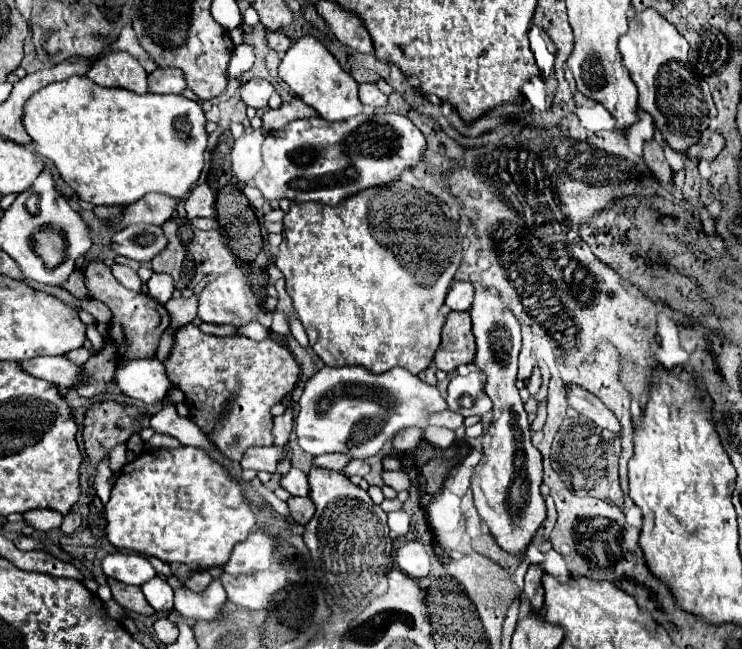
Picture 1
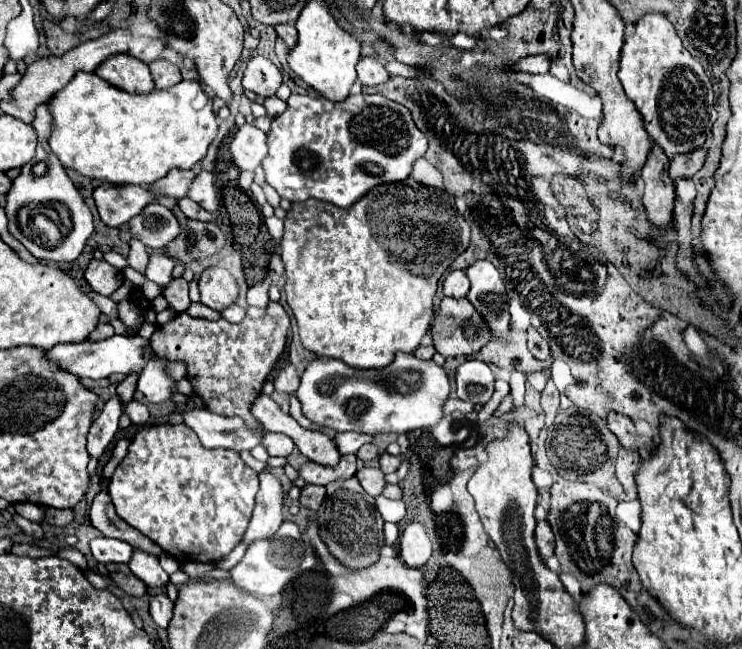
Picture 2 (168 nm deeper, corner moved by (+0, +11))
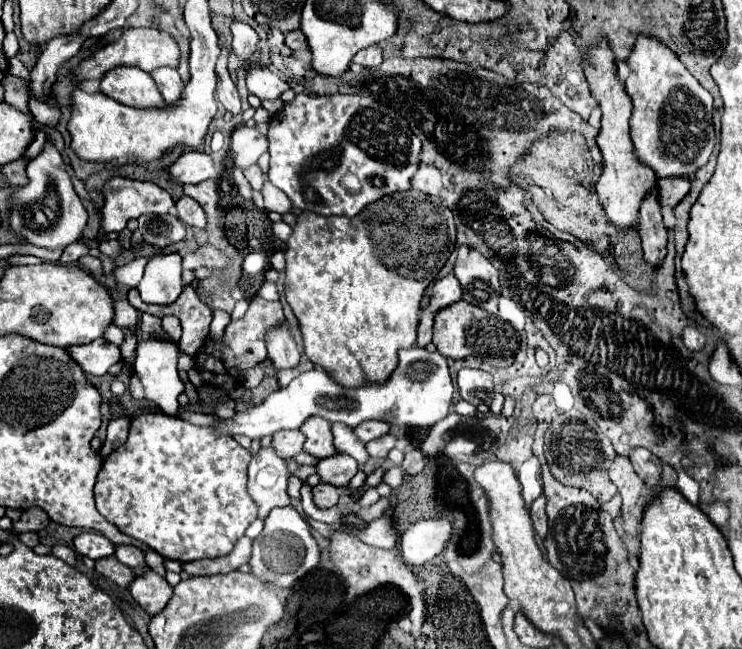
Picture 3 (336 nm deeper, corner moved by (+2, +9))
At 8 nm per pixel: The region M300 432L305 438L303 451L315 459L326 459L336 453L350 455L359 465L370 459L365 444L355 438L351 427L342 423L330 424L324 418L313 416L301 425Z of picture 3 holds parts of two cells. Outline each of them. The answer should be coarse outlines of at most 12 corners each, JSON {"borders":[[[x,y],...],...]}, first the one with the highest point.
{"borders":[[[313,416],[301,425],[303,451],[326,459],[336,454],[331,424]],[[331,424],[337,453],[350,455],[359,465],[370,456],[353,429]]]}

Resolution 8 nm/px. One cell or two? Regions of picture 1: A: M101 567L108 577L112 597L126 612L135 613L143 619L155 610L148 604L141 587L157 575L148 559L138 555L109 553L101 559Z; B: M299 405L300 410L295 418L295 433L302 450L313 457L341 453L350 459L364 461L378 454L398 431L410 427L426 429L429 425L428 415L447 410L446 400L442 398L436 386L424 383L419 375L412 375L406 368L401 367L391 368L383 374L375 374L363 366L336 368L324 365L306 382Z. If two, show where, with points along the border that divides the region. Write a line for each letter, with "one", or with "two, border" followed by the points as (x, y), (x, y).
A: two, border (108, 577), (118, 579), (128, 585), (138, 585), (140, 587)
B: one

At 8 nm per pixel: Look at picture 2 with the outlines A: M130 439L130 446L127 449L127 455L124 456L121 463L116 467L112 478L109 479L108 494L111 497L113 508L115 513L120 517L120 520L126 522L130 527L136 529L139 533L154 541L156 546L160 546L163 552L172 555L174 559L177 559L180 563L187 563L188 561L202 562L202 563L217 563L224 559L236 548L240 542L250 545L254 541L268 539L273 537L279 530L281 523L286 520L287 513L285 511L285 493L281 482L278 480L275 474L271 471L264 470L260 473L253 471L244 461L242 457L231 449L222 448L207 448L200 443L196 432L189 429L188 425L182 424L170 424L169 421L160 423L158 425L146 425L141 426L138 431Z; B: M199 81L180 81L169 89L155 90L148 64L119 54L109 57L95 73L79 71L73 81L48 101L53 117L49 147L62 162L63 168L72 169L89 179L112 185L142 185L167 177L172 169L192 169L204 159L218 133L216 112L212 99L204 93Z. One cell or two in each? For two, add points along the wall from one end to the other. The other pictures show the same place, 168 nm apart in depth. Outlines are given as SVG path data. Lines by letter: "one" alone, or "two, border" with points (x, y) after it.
A: two, border (258, 474), (258, 488), (254, 497), (254, 506), (247, 528), (242, 535), (243, 541)
B: two, border (94, 73), (128, 92), (144, 94), (155, 90)

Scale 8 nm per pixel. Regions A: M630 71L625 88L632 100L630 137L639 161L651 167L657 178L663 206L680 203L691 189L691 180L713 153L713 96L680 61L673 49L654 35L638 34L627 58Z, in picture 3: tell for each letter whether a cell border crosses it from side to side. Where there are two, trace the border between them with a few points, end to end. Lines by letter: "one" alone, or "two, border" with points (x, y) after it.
A: two, border (691, 179), (688, 176), (677, 175), (660, 177), (657, 180)

